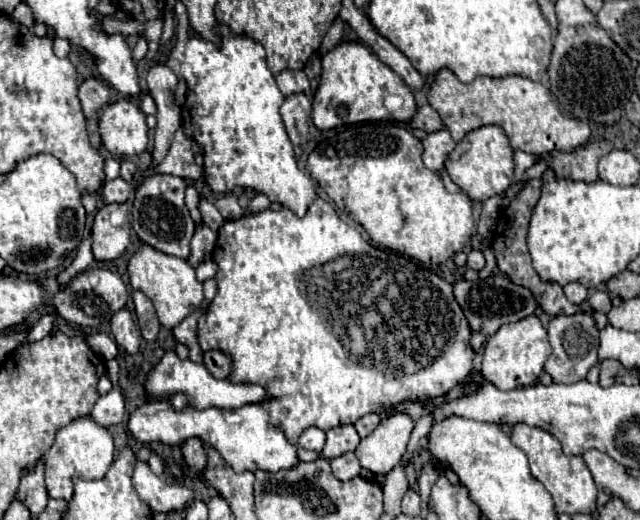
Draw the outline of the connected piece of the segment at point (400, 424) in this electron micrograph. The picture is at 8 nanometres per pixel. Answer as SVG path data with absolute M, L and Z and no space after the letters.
M408 414L384 418L370 436L360 440L356 448L360 466L372 474L388 474L400 462L412 428L414 420Z

